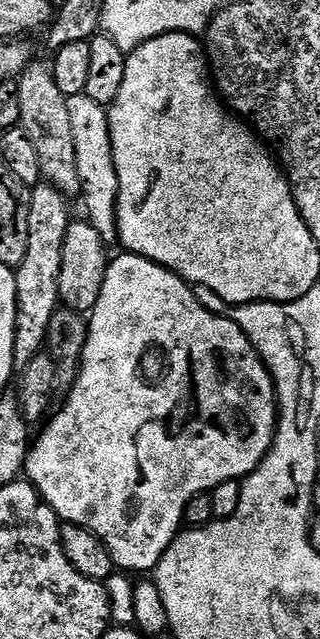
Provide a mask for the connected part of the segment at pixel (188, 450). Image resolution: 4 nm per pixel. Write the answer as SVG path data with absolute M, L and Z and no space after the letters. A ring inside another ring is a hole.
M123 252L120 255L120 258L112 257L108 261L105 284L101 284L101 296L97 296L97 304L89 311L87 343L77 366L79 375L71 386L71 395L64 400L63 407L59 411L56 409L46 419L42 427L44 430L32 441L27 451L25 474L31 485L38 490L40 498L49 508L53 508L53 512L60 520L85 527L107 545L120 571L151 572L171 546L176 534L180 533L184 525L183 513L189 500L193 496L206 494L217 488L217 484L246 478L269 452L275 439L277 421L275 381L271 378L265 363L260 360L253 344L243 335L236 322L222 314L214 314L206 310L197 300L194 289L177 277L172 270L158 266L139 254Z

